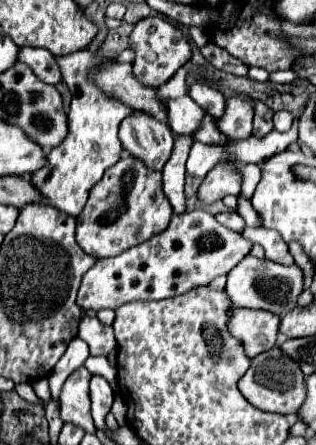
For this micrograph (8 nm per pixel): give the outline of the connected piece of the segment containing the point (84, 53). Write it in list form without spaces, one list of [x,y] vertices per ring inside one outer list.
[[[77,50],[73,54],[55,56],[55,60],[63,74],[63,82],[73,94],[69,110],[69,134],[47,154],[47,166],[31,174],[31,182],[35,182],[35,188],[51,202],[51,206],[77,218],[87,202],[89,190],[101,180],[103,172],[119,160],[123,146],[117,138],[117,130],[119,122],[131,114],[131,108],[115,98],[105,96],[97,86],[87,82],[87,70],[95,64],[101,64],[101,56],[95,56],[89,50]]]

